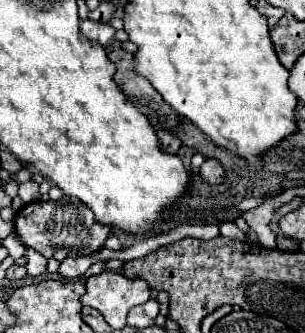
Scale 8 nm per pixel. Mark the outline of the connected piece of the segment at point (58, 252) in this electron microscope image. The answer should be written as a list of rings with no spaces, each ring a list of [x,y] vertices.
[[[64,195],[58,201],[36,201],[24,205],[16,213],[16,235],[18,239],[26,245],[42,253],[44,257],[56,257],[58,261],[66,257],[80,257],[80,255],[90,255],[96,249],[100,249],[108,237],[108,227],[96,225],[92,211],[74,197]]]

